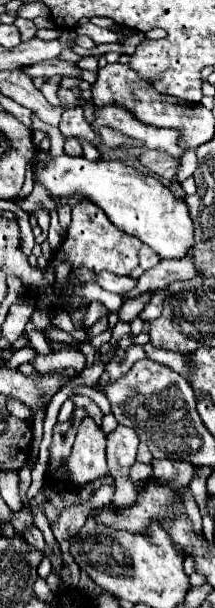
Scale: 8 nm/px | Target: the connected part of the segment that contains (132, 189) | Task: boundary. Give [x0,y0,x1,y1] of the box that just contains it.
[35,154,193,258]

